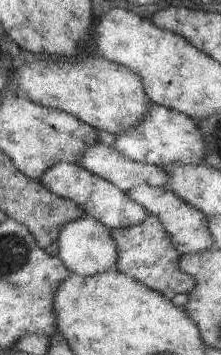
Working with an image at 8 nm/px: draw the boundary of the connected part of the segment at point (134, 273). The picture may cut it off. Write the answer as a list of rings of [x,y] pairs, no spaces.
[[[149,213],[142,223],[134,227],[112,228],[110,235],[118,249],[117,267],[120,273],[134,277],[142,285],[156,289],[168,299],[172,299],[178,293],[188,293],[194,287],[194,279],[190,279],[190,275],[180,269],[181,256],[159,222],[159,218],[154,214]]]

